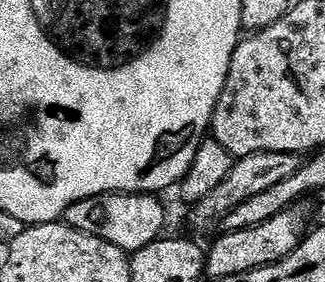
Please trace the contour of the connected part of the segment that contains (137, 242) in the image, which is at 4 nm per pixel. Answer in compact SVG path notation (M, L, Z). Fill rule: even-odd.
M154 193L150 194L98 194L85 200L77 200L68 208L65 221L83 232L89 232L106 242L112 242L128 252L145 248L150 242L158 242L164 233L167 214Z

